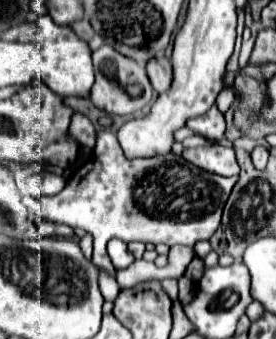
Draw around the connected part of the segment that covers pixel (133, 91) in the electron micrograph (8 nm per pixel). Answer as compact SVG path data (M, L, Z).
M101 46L93 52L93 66L95 66L95 84L91 88L89 100L107 114L133 114L139 112L143 106L147 106L153 98L153 88L149 84L149 78L145 74L145 66L131 62L131 58L119 54L117 50L111 50L111 46Z

